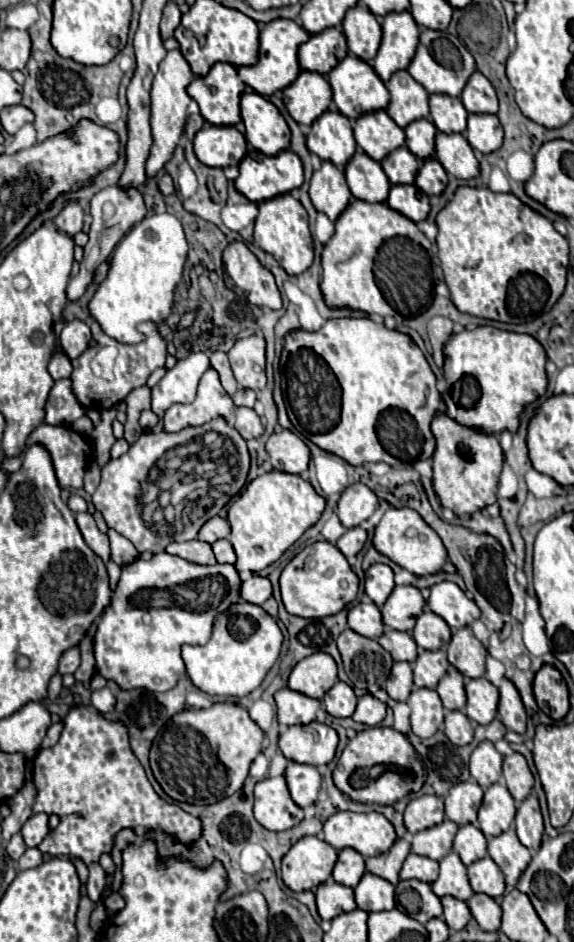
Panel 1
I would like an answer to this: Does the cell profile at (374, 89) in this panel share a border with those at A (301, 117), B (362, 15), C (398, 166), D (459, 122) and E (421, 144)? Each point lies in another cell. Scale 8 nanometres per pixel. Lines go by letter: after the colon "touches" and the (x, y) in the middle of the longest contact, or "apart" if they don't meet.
A: touches (331, 91)
B: touches (359, 58)
C: apart
D: apart
E: apart

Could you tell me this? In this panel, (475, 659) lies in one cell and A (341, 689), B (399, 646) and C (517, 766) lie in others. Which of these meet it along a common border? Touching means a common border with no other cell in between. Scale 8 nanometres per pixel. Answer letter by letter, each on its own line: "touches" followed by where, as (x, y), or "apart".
A: apart
B: apart
C: apart

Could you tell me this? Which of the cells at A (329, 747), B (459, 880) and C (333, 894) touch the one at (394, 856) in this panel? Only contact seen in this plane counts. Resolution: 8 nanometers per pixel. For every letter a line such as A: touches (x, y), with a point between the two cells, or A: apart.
A: apart
B: apart
C: apart

